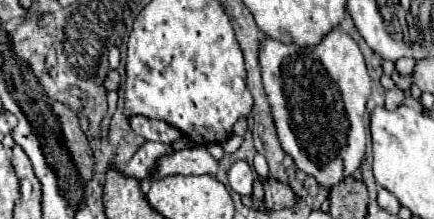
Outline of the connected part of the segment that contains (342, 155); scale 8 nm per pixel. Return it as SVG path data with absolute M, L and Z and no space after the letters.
M334 28L318 46L304 48L298 44L282 44L266 38L260 46L262 82L272 106L278 138L286 154L290 154L300 170L314 176L318 184L332 188L348 176L356 176L366 152L366 102L370 98L370 76L358 44L338 28Z

